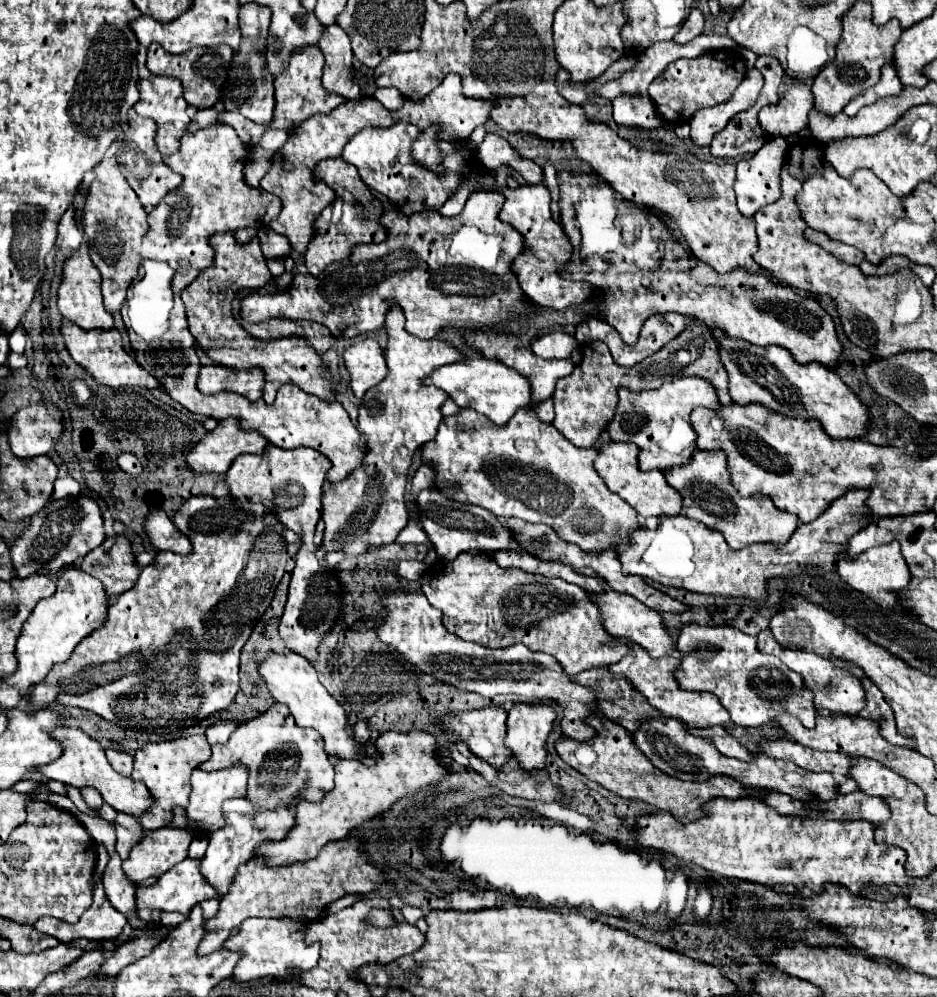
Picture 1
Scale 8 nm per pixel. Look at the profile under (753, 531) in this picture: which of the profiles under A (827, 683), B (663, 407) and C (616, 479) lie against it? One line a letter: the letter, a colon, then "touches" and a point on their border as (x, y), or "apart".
A: apart
B: touches (682, 465)
C: touches (676, 490)

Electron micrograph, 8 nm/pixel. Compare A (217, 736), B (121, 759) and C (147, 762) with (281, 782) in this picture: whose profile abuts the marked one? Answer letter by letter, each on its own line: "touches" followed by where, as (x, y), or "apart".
A: touches (228, 739)
B: apart
C: touches (206, 759)

